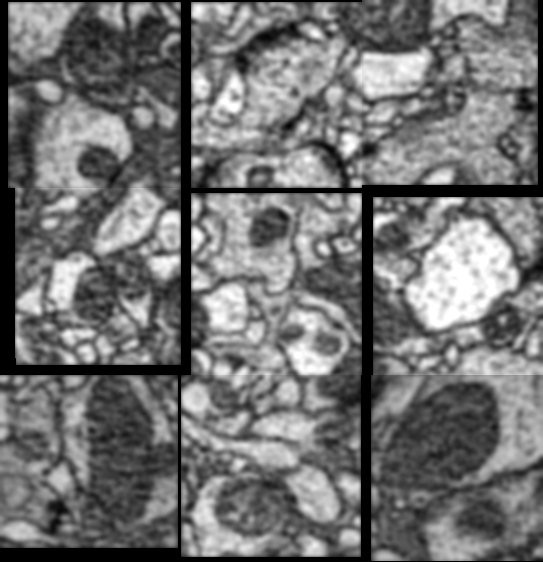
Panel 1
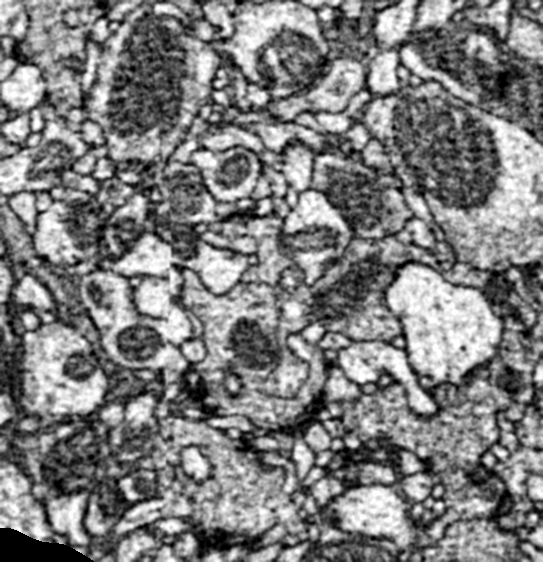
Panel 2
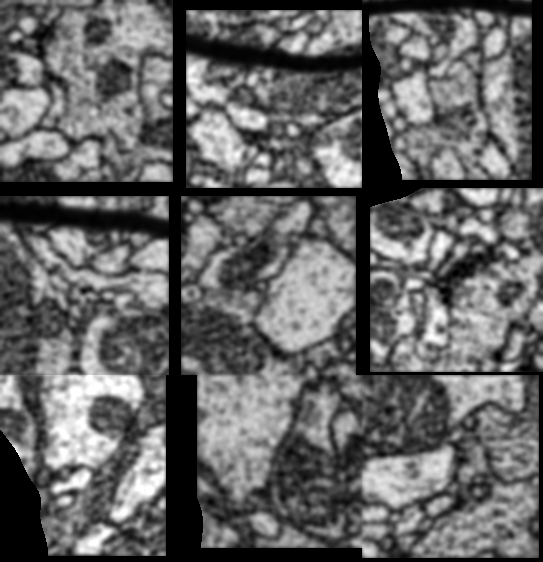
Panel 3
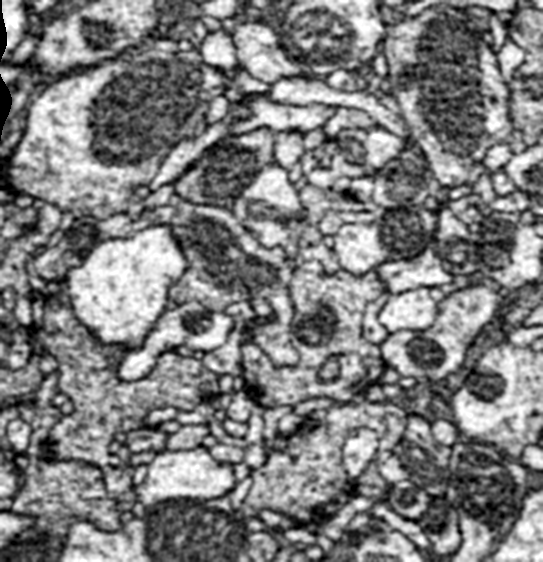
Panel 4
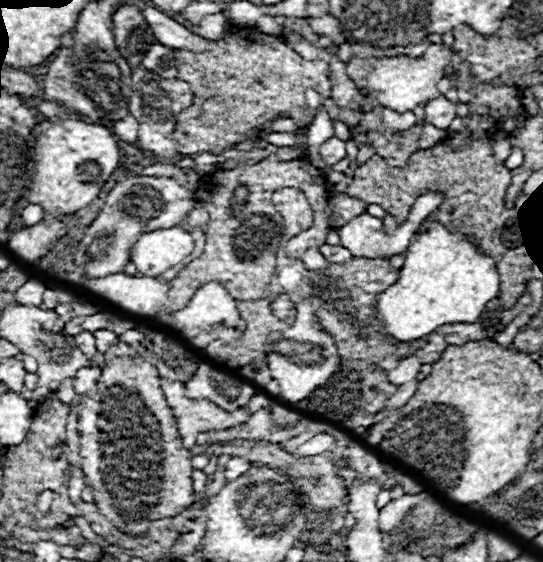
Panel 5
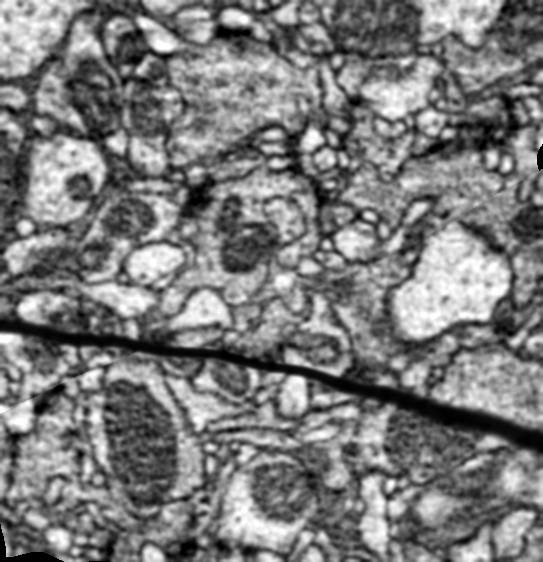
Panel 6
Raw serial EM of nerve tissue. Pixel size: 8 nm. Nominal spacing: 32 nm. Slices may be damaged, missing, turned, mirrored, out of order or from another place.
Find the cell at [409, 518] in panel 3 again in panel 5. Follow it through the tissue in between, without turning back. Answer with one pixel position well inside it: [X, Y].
[398, 122]

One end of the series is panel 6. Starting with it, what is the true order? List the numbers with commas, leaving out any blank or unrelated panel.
6, 5, 2, 4, 1, 3

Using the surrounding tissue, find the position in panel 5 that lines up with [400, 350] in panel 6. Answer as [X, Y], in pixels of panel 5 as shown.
[388, 350]

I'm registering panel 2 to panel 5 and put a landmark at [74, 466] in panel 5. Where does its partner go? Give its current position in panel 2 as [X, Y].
[94, 53]

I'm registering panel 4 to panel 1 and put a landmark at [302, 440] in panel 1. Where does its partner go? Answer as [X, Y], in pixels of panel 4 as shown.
[271, 105]

